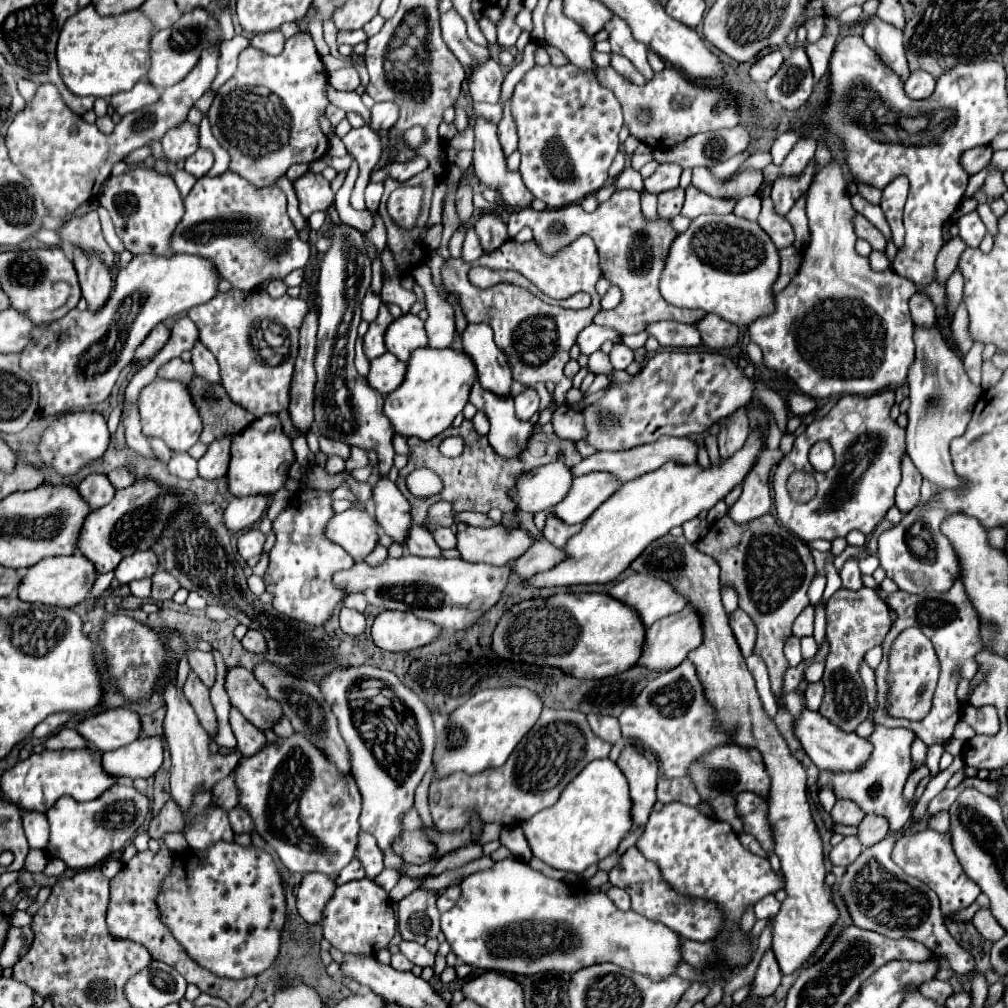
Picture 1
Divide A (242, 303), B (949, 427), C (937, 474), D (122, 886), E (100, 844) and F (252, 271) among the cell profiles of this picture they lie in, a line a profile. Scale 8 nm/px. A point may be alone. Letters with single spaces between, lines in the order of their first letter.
A
B C
D
E
F

